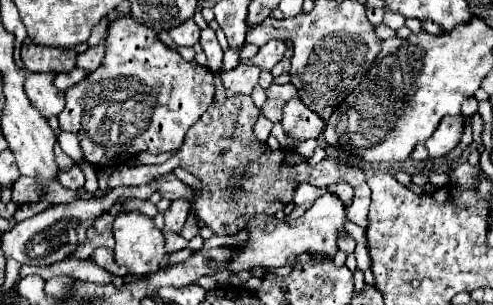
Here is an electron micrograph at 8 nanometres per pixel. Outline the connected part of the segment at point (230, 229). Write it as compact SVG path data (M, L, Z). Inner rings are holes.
M221 73L212 74L216 86L213 105L187 131L181 149L163 165L117 167L109 175L107 185L109 187L119 187L119 185L137 187L137 185L149 183L153 177L159 177L161 173L169 173L169 169L183 167L185 171L189 171L201 181L201 185L193 189L193 195L199 195L199 197L191 199L191 205L197 217L205 221L207 227L215 235L233 235L247 223L247 217L255 213L275 215L281 207L291 203L295 189L301 183L329 187L333 183L347 181L355 189L355 197L351 203L351 221L365 229L367 209L371 203L371 191L369 191L369 185L365 183L363 171L341 159L323 159L317 165L309 165L309 161L303 155L293 153L292 150L283 148L271 150L267 147L267 143L261 143L253 135L259 109L253 105L251 95L233 95L231 99L226 99L225 89L221 83Z

